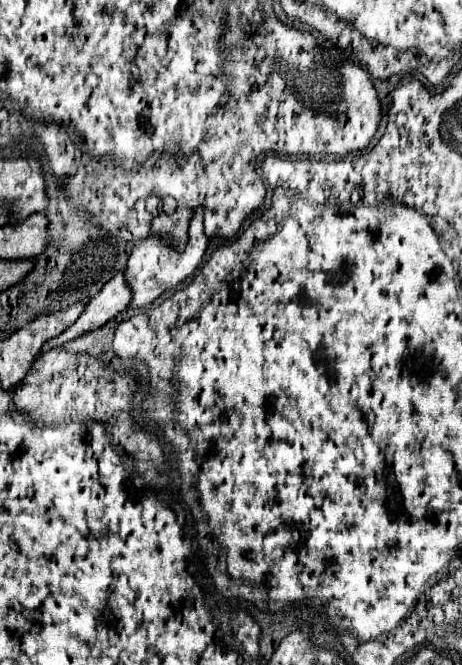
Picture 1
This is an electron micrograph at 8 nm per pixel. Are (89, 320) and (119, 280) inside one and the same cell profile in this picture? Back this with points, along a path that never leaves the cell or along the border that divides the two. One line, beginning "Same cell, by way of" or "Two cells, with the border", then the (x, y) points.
Same cell, by way of (101, 300)

